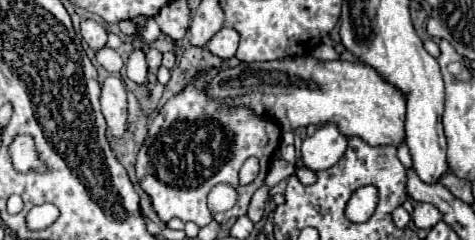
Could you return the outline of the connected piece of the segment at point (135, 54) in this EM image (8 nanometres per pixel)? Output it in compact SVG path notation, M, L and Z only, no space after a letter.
M139 46L139 48L133 48L133 52L129 54L129 60L127 60L127 76L139 84L139 86L147 86L147 62L145 62L145 50Z

